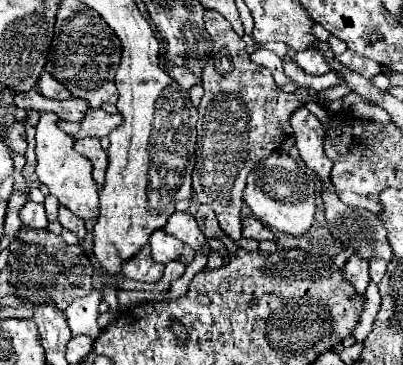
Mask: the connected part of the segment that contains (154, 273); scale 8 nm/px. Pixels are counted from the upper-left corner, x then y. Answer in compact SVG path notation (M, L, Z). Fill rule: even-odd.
M145 245L137 255L133 255L129 261L123 263L123 275L135 281L147 281L147 283L155 283L161 279L163 275L163 267L161 263L153 261L151 257L151 249L149 245Z

